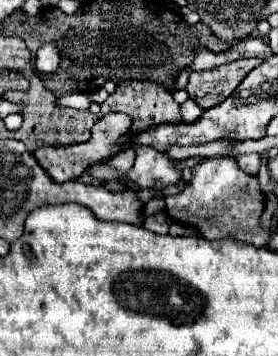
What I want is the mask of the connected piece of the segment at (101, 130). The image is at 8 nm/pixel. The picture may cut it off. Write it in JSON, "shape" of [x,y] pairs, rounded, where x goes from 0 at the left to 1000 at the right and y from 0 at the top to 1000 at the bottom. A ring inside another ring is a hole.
{"shape":[[[392,315],[378,326],[363,326],[335,365],[327,365],[327,393],[306,399],[306,404],[263,404],[263,410],[140,410],[119,433],[140,455],[140,466],[198,506],[198,511],[248,511],[248,506],[270,506],[277,494],[299,489],[299,478],[313,478],[320,466],[335,461],[356,461],[356,455],[378,455],[385,444],[399,444],[406,433],[421,433],[421,404],[428,404],[428,388],[471,360],[471,331],[457,320],[435,320],[435,315]]]}

